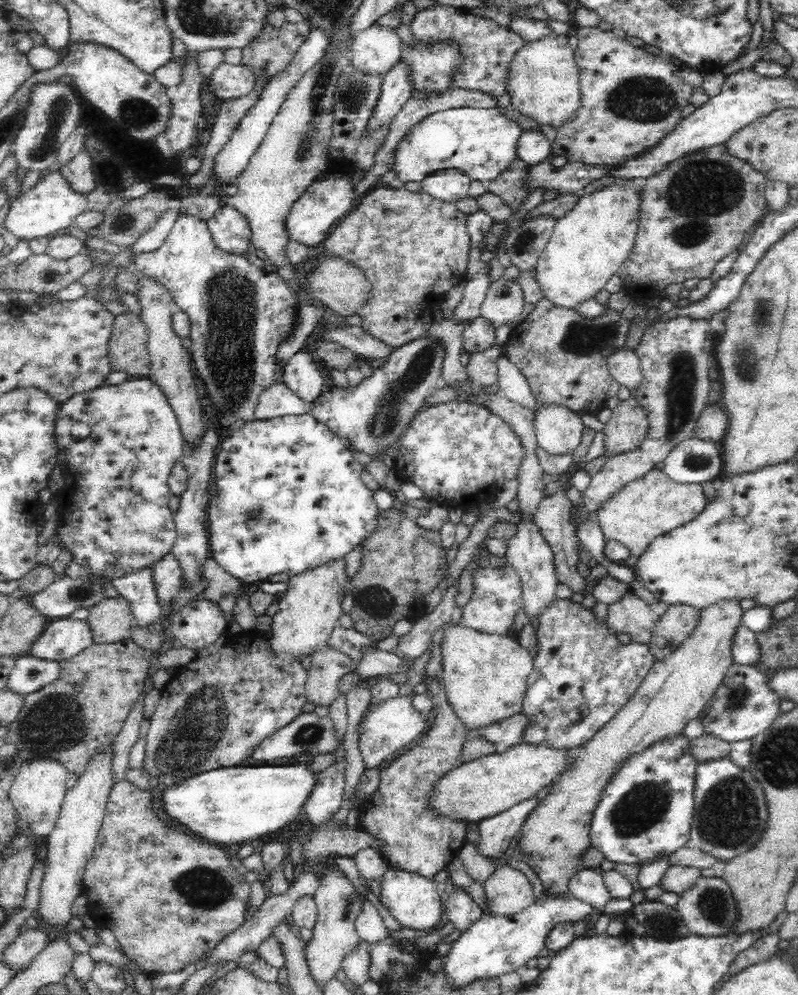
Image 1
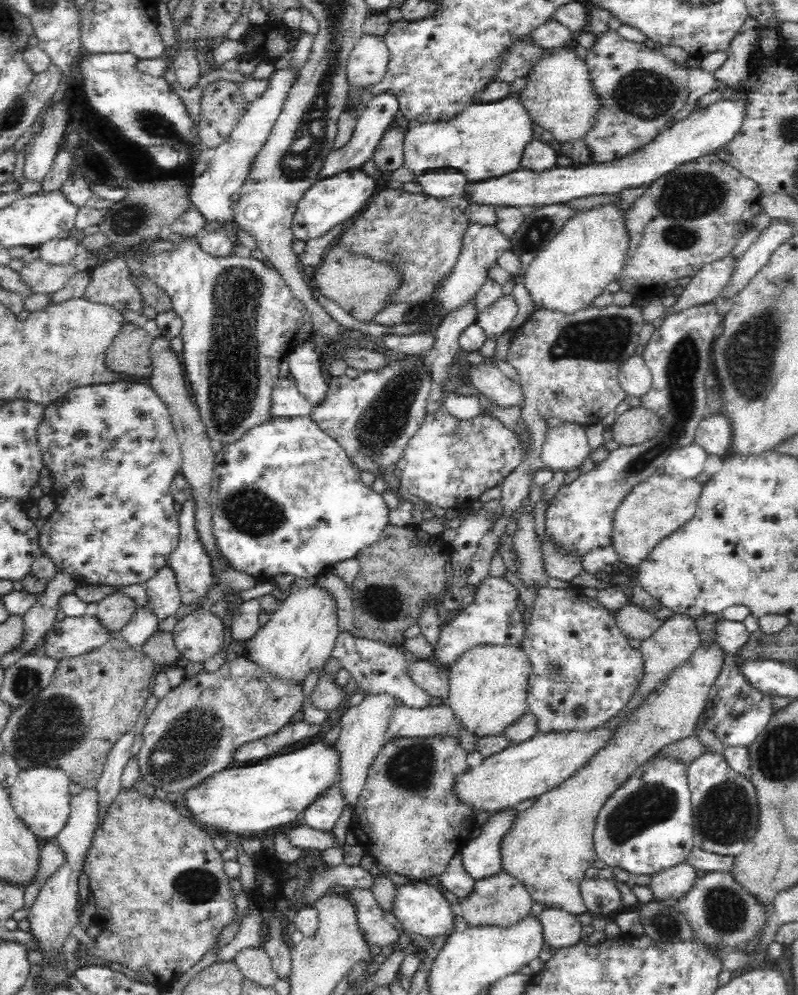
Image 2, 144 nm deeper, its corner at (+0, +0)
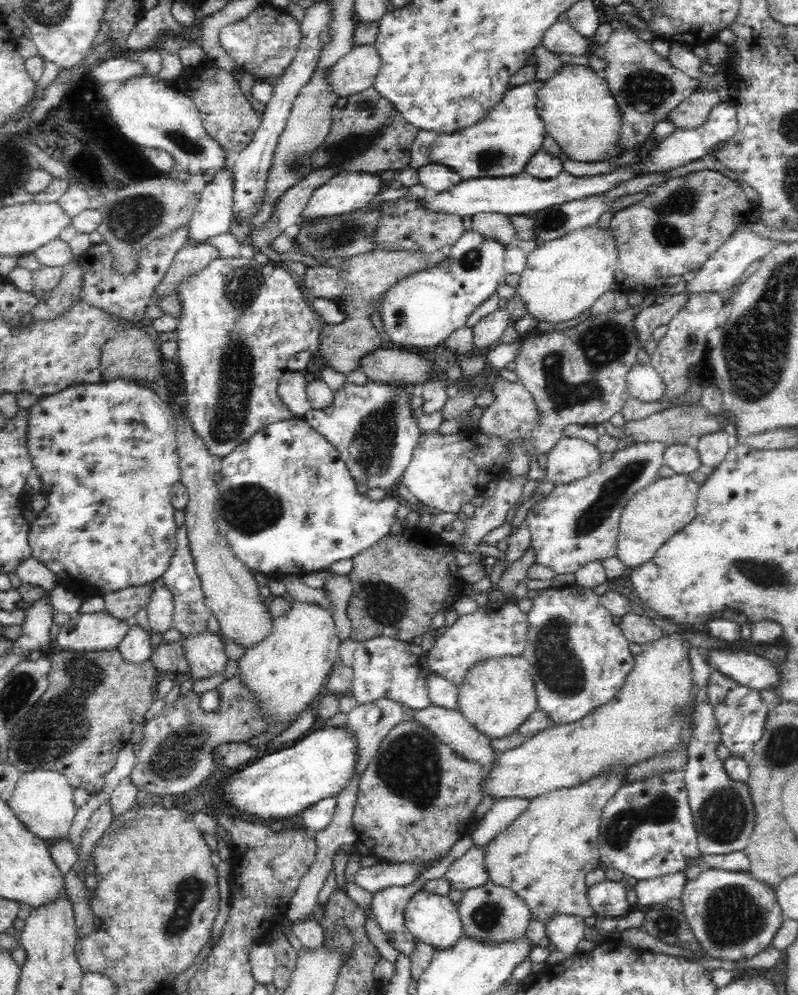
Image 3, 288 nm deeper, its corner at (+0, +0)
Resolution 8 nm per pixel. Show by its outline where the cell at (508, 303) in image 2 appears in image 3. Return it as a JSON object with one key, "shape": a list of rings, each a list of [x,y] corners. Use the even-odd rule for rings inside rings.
{"shape":[[[498,308],[496,312],[484,316],[472,330],[474,330],[474,350],[476,352],[488,352],[490,348],[500,342],[502,332],[510,322],[510,314],[504,308]]]}

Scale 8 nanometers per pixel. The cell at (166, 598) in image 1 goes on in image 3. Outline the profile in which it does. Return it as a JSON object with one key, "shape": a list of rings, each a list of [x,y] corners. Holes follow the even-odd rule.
{"shape":[[[158,578],[152,584],[152,594],[148,600],[148,622],[152,634],[166,634],[174,624],[174,596],[166,588],[164,580]]]}

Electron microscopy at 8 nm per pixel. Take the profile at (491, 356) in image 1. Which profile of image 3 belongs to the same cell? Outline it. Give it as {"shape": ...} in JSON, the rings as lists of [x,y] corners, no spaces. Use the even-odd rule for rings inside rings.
{"shape":[[[494,374],[494,378],[490,378],[490,390],[496,396],[494,404],[484,408],[484,414],[480,418],[480,430],[486,436],[500,436],[500,438],[508,438],[508,440],[518,440],[518,438],[528,438],[528,434],[532,432],[532,428],[538,426],[538,410],[534,404],[532,394],[526,390],[526,386],[518,380],[518,382],[508,382],[504,378],[500,378],[498,374]]]}

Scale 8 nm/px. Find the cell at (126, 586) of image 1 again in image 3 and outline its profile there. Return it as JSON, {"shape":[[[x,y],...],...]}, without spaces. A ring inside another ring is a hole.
{"shape":[[[132,622],[126,638],[118,646],[118,652],[126,664],[144,664],[152,658],[152,634],[144,632],[138,624]]]}

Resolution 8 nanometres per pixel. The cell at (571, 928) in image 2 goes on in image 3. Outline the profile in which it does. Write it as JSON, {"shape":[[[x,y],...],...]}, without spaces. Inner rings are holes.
{"shape":[[[556,914],[546,924],[546,936],[556,946],[556,952],[552,952],[552,958],[548,960],[548,964],[552,966],[558,960],[564,960],[576,952],[576,946],[586,936],[584,918]]]}

